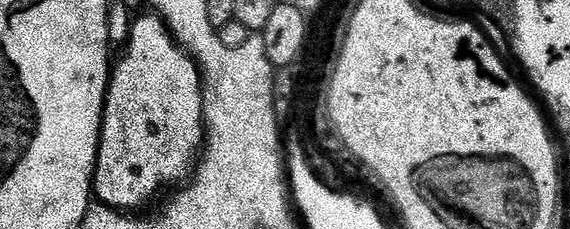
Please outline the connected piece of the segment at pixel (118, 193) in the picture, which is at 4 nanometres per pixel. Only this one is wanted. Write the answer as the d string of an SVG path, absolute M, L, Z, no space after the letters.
M151 16L140 17L133 23L132 34L128 37L128 46L124 49L124 58L117 65L115 62L108 82L108 96L104 98L104 124L100 127L100 149L96 152L94 197L97 202L108 206L112 211L134 211L130 209L140 209L143 205L150 204L163 189L168 189L171 185L176 185L175 187L183 186L193 176L198 164L198 158L204 148L204 138L206 136L204 127L204 95L206 90L202 84L202 74L191 56L181 46L176 44L176 38L168 32L168 27L163 20L159 16Z

